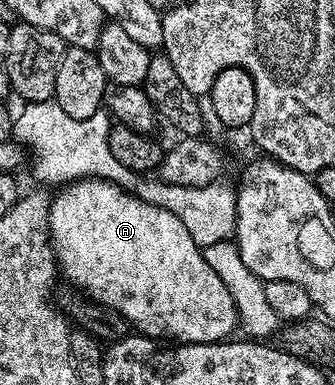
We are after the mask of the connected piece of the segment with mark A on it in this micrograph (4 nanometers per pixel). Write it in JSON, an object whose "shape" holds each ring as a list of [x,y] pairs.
{"shape":[[[103,179],[73,180],[64,183],[56,192],[59,193],[53,196],[49,235],[58,271],[68,285],[92,302],[104,304],[122,314],[136,333],[160,342],[218,344],[239,328],[237,306],[233,306],[229,289],[221,278],[217,278],[209,262],[205,262],[203,249],[193,242],[192,235],[185,230],[177,215]]]}

